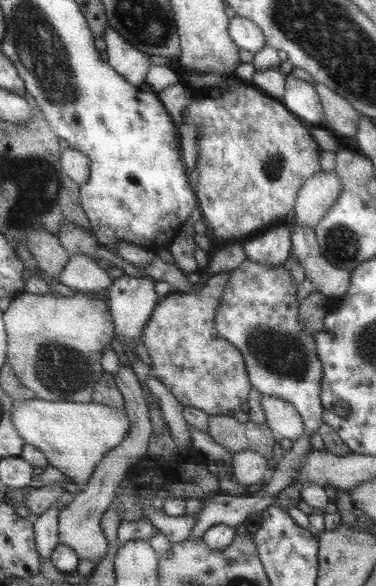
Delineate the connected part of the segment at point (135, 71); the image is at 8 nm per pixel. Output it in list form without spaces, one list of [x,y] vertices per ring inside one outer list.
[[[107,27],[104,41],[108,62],[111,67],[125,77],[126,81],[139,87],[146,81],[146,75],[152,66],[150,55],[139,51],[131,43],[127,43],[113,27]]]

